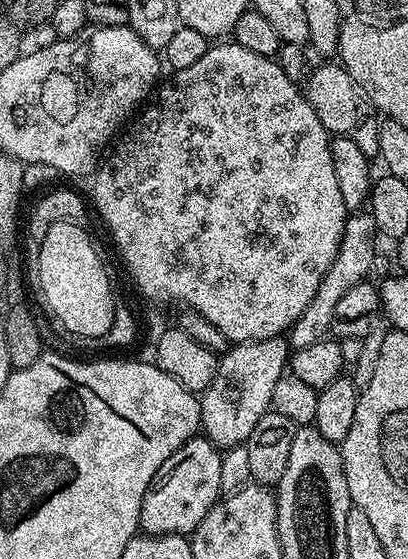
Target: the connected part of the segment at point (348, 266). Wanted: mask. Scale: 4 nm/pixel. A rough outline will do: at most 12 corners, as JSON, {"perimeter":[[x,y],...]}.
{"perimeter":[[347,215],[316,298],[290,327],[291,349],[331,335],[332,313],[374,264],[378,227]]}

